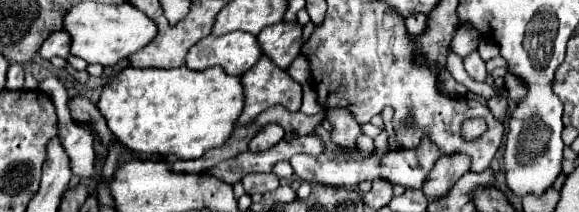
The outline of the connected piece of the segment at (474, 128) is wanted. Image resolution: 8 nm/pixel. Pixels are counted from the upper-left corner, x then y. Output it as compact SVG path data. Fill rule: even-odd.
M471 118L471 120L463 122L461 134L465 140L479 140L485 130L487 130L487 124L481 118Z

